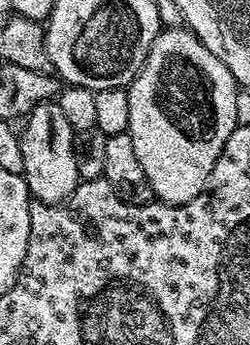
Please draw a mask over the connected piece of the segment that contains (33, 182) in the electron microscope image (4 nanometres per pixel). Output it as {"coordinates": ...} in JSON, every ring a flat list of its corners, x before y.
{"coordinates":[[55,100,43,101,34,107,23,122,24,129,20,133,22,143,22,163,24,181,28,192,35,200,47,205,59,205,67,202,68,196,76,190,81,179,78,167,74,167,74,130,66,123,66,115,62,115,62,107]]}

